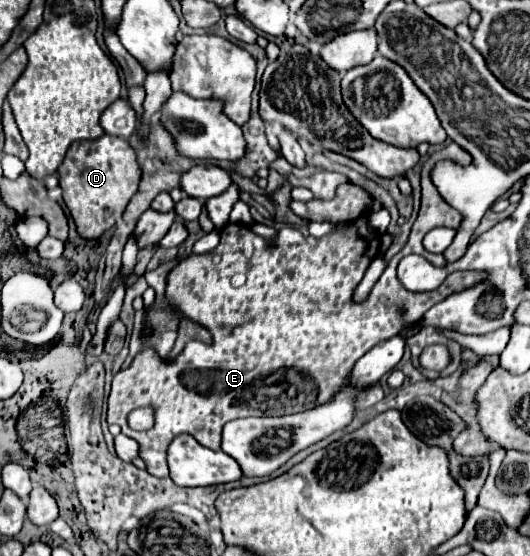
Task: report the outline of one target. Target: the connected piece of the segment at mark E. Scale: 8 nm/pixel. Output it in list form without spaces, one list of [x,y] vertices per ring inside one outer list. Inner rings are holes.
[[[450,143],[448,147],[436,151],[430,159],[426,159],[422,167],[422,207],[418,219],[412,226],[408,243],[398,255],[392,257],[386,273],[382,273],[382,279],[378,279],[366,303],[352,301],[352,293],[356,285],[360,283],[366,267],[372,263],[372,247],[374,247],[374,257],[380,247],[378,245],[380,235],[368,223],[366,215],[350,221],[342,233],[324,235],[320,239],[304,237],[298,229],[284,227],[278,231],[274,247],[266,247],[266,243],[256,233],[252,233],[250,227],[228,223],[220,231],[220,243],[216,249],[202,255],[190,253],[188,257],[180,259],[176,267],[170,269],[166,277],[166,291],[164,291],[166,303],[174,307],[178,313],[186,315],[186,319],[206,327],[212,335],[212,343],[192,339],[186,343],[184,351],[174,361],[164,361],[150,341],[142,345],[132,365],[114,375],[112,391],[108,397],[108,417],[106,417],[108,423],[118,423],[124,435],[138,441],[140,457],[144,459],[150,475],[154,477],[168,475],[166,449],[170,441],[180,433],[190,433],[204,447],[218,451],[222,427],[232,419],[278,417],[288,413],[300,413],[314,405],[320,405],[322,401],[328,401],[330,393],[334,393],[334,389],[338,389],[338,385],[346,381],[346,373],[350,373],[350,365],[354,365],[358,357],[362,357],[366,351],[370,351],[370,347],[378,345],[380,341],[386,341],[400,333],[404,319],[398,315],[398,307],[402,307],[406,299],[408,299],[408,323],[418,323],[430,307],[444,301],[448,295],[470,289],[488,279],[486,271],[456,271],[446,277],[446,283],[440,285],[440,291],[414,293],[404,289],[404,285],[396,277],[396,267],[400,259],[410,253],[422,255],[432,265],[442,267],[446,263],[442,254],[428,253],[422,245],[423,237],[430,229],[460,225],[460,213],[442,199],[442,195],[438,193],[436,185],[430,179],[434,165],[444,159],[452,159],[458,165],[468,165],[472,161],[471,155],[456,143]],[[140,407],[154,409],[154,427],[150,431],[134,431],[126,421],[128,413]]]

